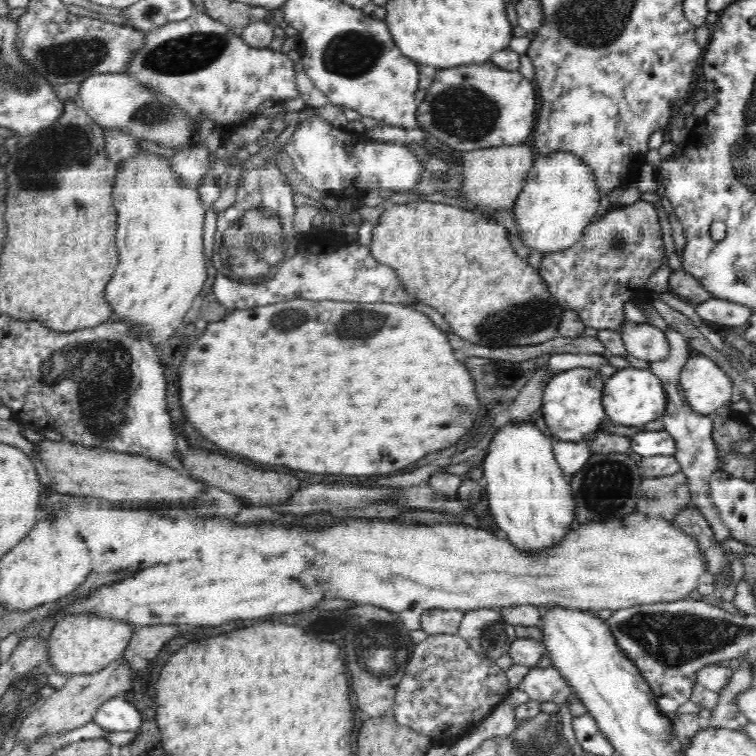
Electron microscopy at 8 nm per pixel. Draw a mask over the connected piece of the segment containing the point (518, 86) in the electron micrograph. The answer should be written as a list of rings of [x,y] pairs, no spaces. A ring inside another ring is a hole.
[[[490,60],[438,70],[434,82],[419,104],[417,124],[440,143],[469,152],[494,145],[523,144],[535,131],[536,90],[517,71],[499,68]]]

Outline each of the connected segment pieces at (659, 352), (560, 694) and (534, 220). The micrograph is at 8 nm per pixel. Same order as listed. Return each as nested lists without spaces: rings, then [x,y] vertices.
[[[628,321],[619,333],[628,355],[637,359],[660,362],[673,351],[666,333],[648,323]]]
[[[552,664],[548,667],[534,667],[524,675],[518,689],[530,698],[530,703],[553,702],[562,704],[573,694],[572,688],[565,683],[560,671]]]
[[[563,151],[537,156],[513,205],[522,244],[542,255],[570,248],[580,240],[584,228],[595,219],[599,212],[599,200],[594,169],[584,161],[584,157]]]

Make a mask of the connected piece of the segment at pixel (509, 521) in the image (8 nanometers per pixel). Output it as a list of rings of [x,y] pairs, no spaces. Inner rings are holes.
[[[508,421],[498,427],[482,462],[482,482],[500,534],[532,559],[558,547],[575,518],[572,489],[555,459],[552,442],[533,422]]]

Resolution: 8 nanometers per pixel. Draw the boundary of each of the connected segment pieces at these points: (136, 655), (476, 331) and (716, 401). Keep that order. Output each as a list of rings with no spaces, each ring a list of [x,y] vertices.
[[[135,625],[129,645],[121,657],[121,662],[128,663],[132,670],[148,668],[150,660],[158,656],[158,652],[172,640],[180,636],[176,626]]]
[[[414,201],[388,205],[373,228],[369,248],[376,260],[398,271],[402,285],[416,297],[416,302],[440,312],[451,332],[462,340],[488,347],[546,342],[558,334],[564,308],[550,294],[539,271],[516,256],[506,236],[504,226],[484,215],[446,204]]]
[[[706,356],[686,361],[679,381],[690,410],[696,414],[710,415],[716,408],[731,403],[733,383]]]

